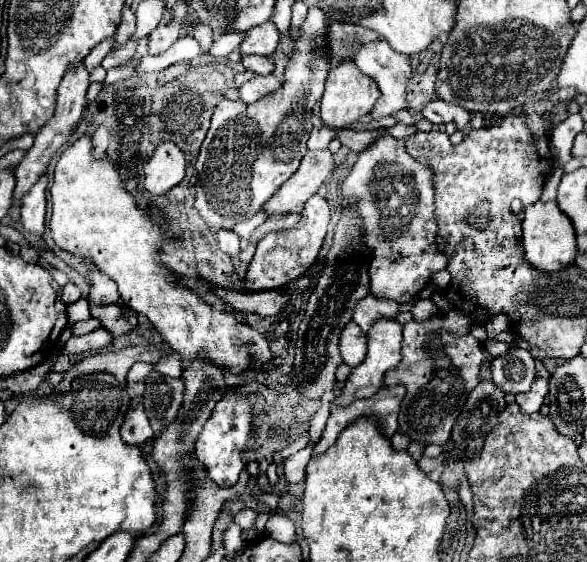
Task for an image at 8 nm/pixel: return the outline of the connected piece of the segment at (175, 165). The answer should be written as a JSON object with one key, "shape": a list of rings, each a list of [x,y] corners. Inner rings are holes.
{"shape":[[[171,141],[161,143],[155,149],[153,157],[143,167],[145,189],[153,195],[167,193],[185,177],[185,167],[187,167],[187,161],[183,151]]]}

